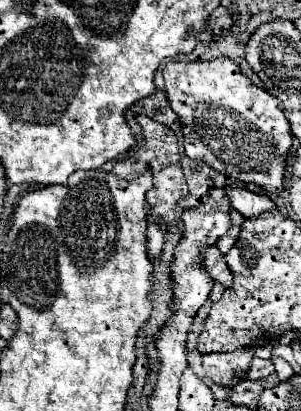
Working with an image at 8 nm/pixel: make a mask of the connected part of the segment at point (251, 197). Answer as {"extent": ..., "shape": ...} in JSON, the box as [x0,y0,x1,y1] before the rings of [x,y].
{"extent":[225,185,275,217],"shape":[[[225,185],[225,195],[229,197],[231,207],[235,207],[243,217],[259,217],[265,209],[275,209],[275,203],[267,195],[259,195],[247,187]]]}

